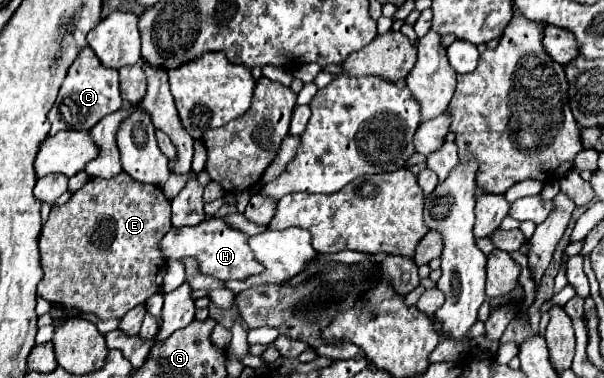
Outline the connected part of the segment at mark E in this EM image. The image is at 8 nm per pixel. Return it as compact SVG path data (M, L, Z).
M126 172L116 178L90 178L62 206L52 206L50 216L40 232L40 256L44 278L38 284L38 294L48 302L92 312L100 320L122 318L130 308L144 304L152 294L162 292L166 260L158 250L158 240L172 228L170 200L158 186L134 182Z

